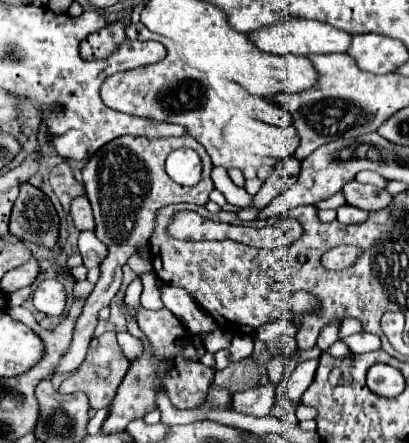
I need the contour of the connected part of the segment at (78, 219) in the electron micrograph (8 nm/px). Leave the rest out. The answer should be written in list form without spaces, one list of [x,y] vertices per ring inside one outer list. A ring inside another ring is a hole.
[[[80,196],[72,202],[72,208],[70,208],[70,216],[72,216],[72,222],[76,226],[76,230],[84,232],[84,230],[94,230],[94,218],[92,218],[92,208],[90,208],[90,202],[86,196]]]

